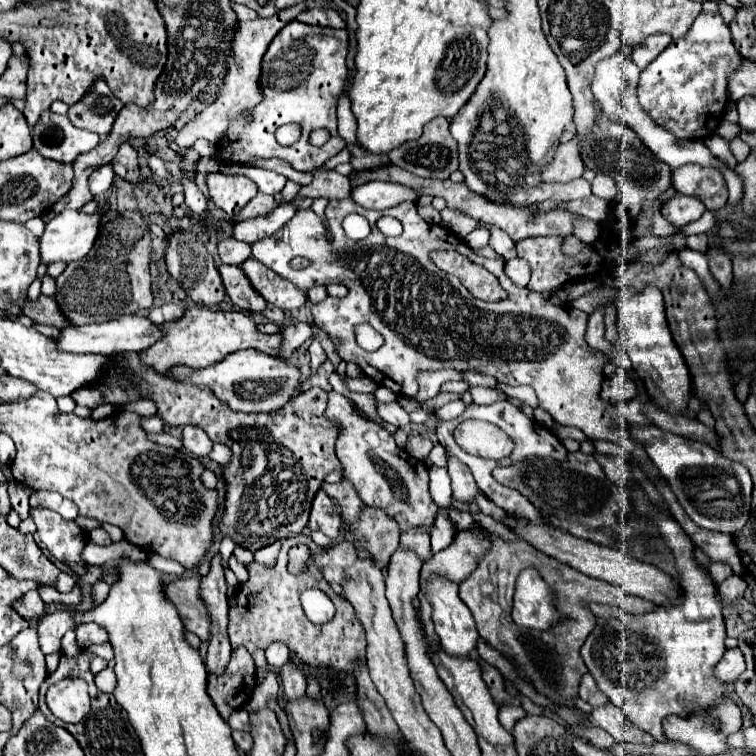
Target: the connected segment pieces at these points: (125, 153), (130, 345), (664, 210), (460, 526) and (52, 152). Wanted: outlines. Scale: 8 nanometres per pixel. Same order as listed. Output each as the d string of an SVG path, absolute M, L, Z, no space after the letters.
M125 141L119 147L119 153L113 159L113 169L117 175L121 175L127 181L139 181L141 173L139 173L139 153L137 147L131 141Z
M125 315L107 323L95 323L95 325L81 325L81 327L63 327L59 337L53 339L59 351L67 353L101 353L101 355L113 355L121 351L143 351L145 347L151 347L159 337L159 329L155 323L145 319L143 315Z
M677 193L669 201L665 201L661 207L661 215L677 229L697 221L703 213L705 213L705 207L701 207L699 199L677 195Z
M451 510L449 516L455 522L456 527L459 531L467 530L472 524L475 523L475 520L470 515L470 513L466 511L459 511L459 510Z
M47 111L45 115L41 115L39 123L33 127L33 145L47 159L73 163L79 155L89 153L91 149L95 149L99 145L99 135L93 133L93 131L73 127L71 121L65 115L55 115L53 111Z

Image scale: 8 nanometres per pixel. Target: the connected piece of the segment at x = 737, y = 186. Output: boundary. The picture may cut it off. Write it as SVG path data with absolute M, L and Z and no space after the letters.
M617 53L609 59L603 59L601 63L597 63L597 71L595 71L595 77L593 77L593 83L591 83L591 91L601 107L601 111L605 113L607 119L611 121L619 121L619 123L625 123L629 125L637 137L643 141L645 147L649 147L649 151L661 159L663 163L667 163L671 169L677 169L681 165L689 165L689 163L695 163L695 165L701 165L701 167L713 167L713 169L719 169L725 183L727 183L727 189L729 189L729 203L731 205L739 205L741 199L743 199L743 177L727 167L725 163L721 163L717 157L713 157L713 153L705 147L705 143L701 139L695 139L695 141L685 141L685 139L677 139L671 131L667 131L665 127L661 127L659 123L655 123L639 105L637 101L637 83L639 83L639 69L637 65L623 53Z

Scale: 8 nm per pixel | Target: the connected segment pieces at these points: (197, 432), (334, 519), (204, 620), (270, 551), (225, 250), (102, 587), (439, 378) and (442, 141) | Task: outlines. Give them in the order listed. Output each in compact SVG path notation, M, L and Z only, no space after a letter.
M187 425L183 429L183 445L185 449L189 449L193 455L197 457L205 457L211 453L213 449L213 441L209 439L209 435L197 427L197 425Z
M319 489L313 505L311 505L311 515L309 515L309 529L323 531L327 537L335 539L341 529L341 515L339 515L339 505L333 501L333 497L327 495L325 489Z
M201 575L181 577L165 585L167 595L177 605L177 611L181 613L181 619L185 623L185 631L191 631L201 637L201 641L211 639L211 617L207 611L205 601L201 599Z
M275 541L275 543L267 545L267 547L261 547L261 549L255 553L255 557L257 557L259 563L269 565L269 563L273 563L273 559L277 559L279 549L281 549L281 541Z
M227 241L218 244L219 257L223 263L229 265L241 265L245 259L251 257L249 244L238 241L238 245L228 245Z
M97 581L97 583L93 585L93 591L91 591L93 605L99 605L99 603L107 597L107 593L109 593L109 585L107 585L107 583L103 583L103 581Z
M433 371L433 373L421 373L421 377L417 378L419 384L419 393L415 397L415 401L427 401L431 397L435 397L439 393L441 383L449 381L449 379L463 379L463 373L457 371Z
M435 117L423 127L423 135L413 141L405 141L401 147L389 151L389 161L413 175L447 179L457 169L457 141L449 135L449 121L445 117Z

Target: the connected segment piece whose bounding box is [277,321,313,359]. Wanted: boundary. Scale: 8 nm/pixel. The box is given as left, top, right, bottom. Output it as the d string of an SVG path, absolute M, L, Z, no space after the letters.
M297 321L297 323L293 323L293 325L287 325L287 327L283 329L283 349L277 353L277 357L281 357L281 359L291 357L291 353L293 353L305 339L309 339L311 335L313 335L311 323L301 323L301 321Z

